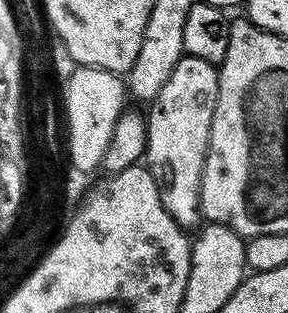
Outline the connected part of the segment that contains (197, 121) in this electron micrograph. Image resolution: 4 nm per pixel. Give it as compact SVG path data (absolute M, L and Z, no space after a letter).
M183 57L178 60L178 64L174 68L174 72L170 72L170 80L166 80L166 84L162 84L162 92L158 92L158 96L147 107L146 121L148 123L148 146L144 149L143 161L148 167L150 176L154 176L154 184L158 184L158 196L162 200L162 204L166 208L166 212L170 212L172 219L185 228L191 228L196 221L201 221L200 213L200 177L204 171L204 161L208 155L208 130L212 127L212 109L216 106L216 93L220 87L220 71L215 61L207 58L190 58Z

